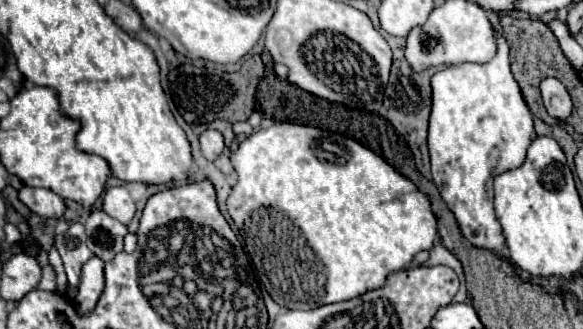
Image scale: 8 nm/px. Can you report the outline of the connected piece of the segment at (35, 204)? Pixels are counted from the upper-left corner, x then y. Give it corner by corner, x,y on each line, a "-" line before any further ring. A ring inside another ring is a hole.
22,187
20,201
42,219
60,219
66,211
64,201
54,191
44,187

